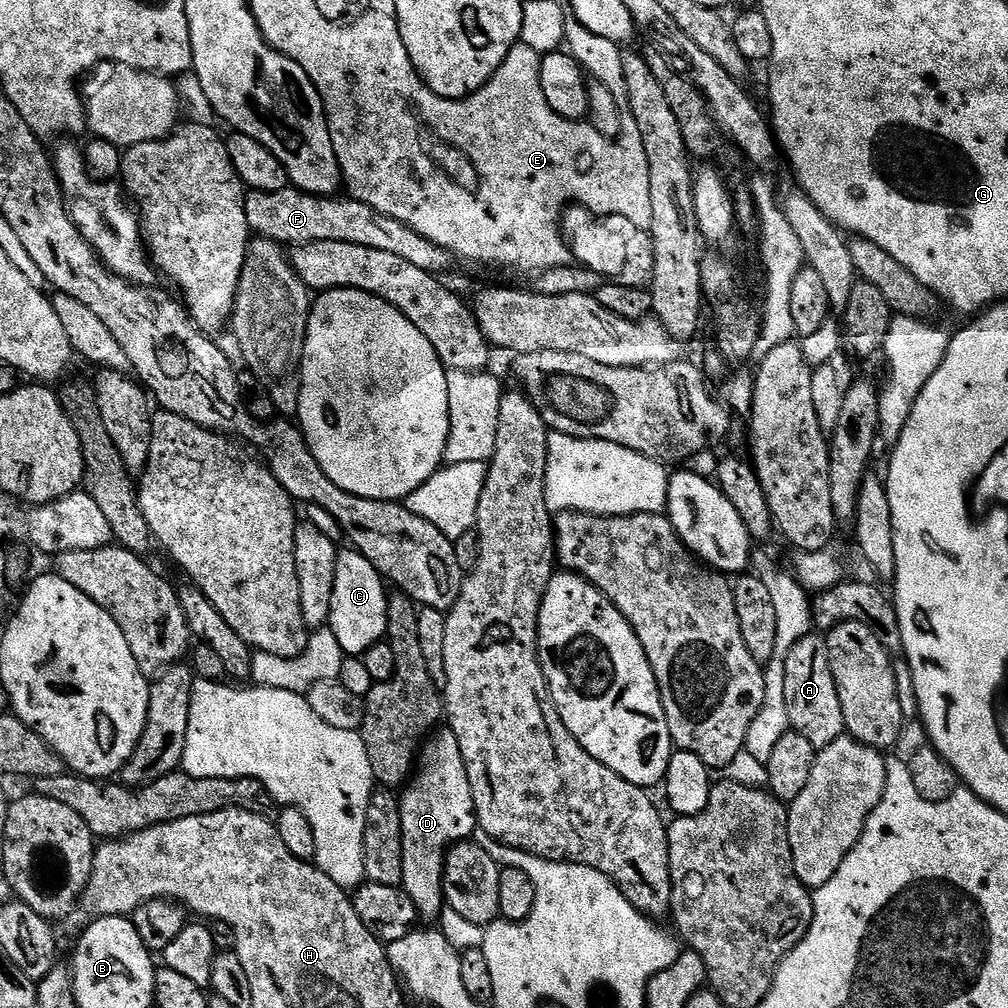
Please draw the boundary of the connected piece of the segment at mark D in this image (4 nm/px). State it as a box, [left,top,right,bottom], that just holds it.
[400,728,477,921]

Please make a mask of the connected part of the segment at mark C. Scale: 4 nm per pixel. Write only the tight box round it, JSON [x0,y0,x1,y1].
[327,550,388,657]

